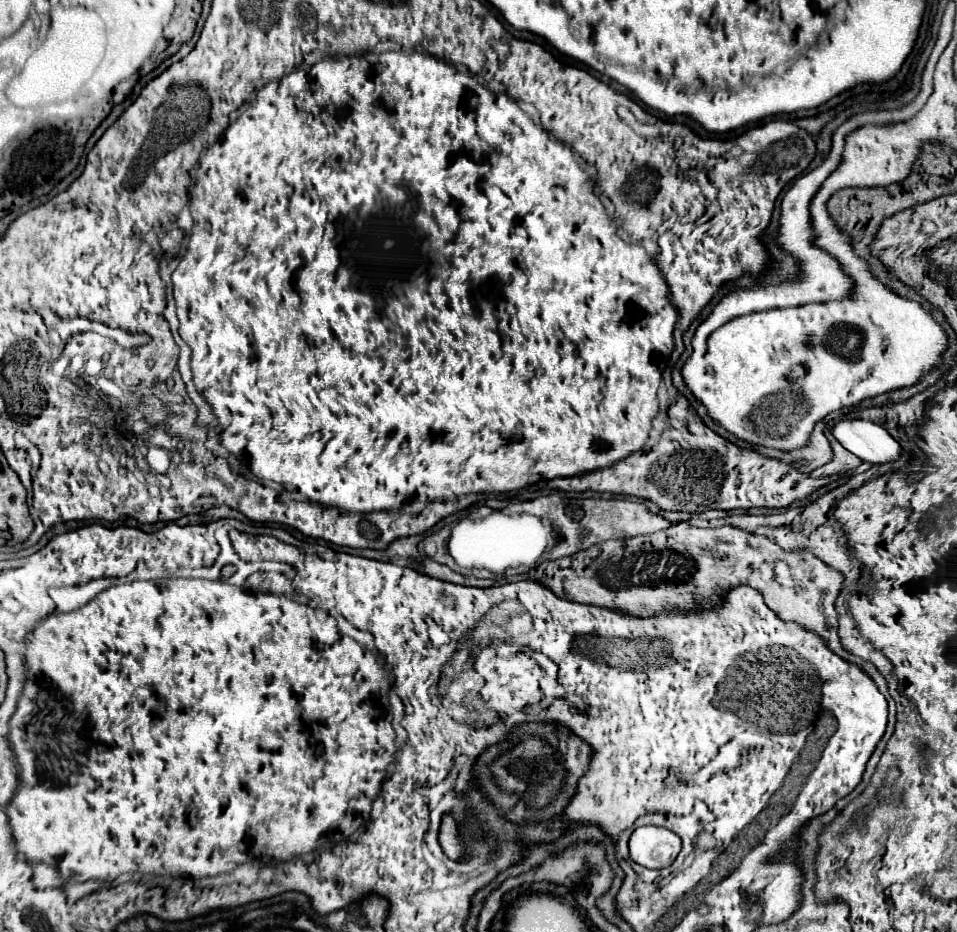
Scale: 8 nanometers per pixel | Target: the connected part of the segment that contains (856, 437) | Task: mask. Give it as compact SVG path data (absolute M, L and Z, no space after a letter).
M842 420L832 434L846 450L870 464L896 462L902 454L902 446L880 424L870 420Z

